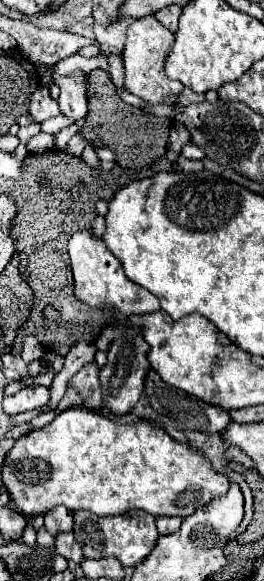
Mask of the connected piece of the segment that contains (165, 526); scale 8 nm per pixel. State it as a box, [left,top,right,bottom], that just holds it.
[156,517,182,535]

